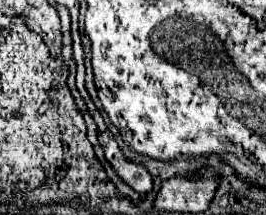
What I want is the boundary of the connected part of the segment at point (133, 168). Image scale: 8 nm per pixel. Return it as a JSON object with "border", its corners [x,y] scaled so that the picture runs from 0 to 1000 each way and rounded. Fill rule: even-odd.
{"border":[[[320,442],[320,470],[327,470],[327,488],[335,488],[335,516],[342,516],[350,553],[357,553],[365,581],[372,581],[372,665],[380,665],[380,684],[395,693],[395,730],[410,740],[410,758],[425,767],[425,786],[432,786],[432,795],[455,814],[455,833],[462,833],[477,860],[492,860],[508,888],[523,888],[523,898],[568,888],[568,870],[575,870],[575,823],[568,823],[568,805],[560,805],[538,767],[470,740],[470,721],[455,712],[455,693],[447,693],[432,637],[425,637],[417,609],[402,600],[402,581],[395,581],[395,563],[387,563],[380,526],[357,507],[357,488],[335,470],[327,442]]]}

